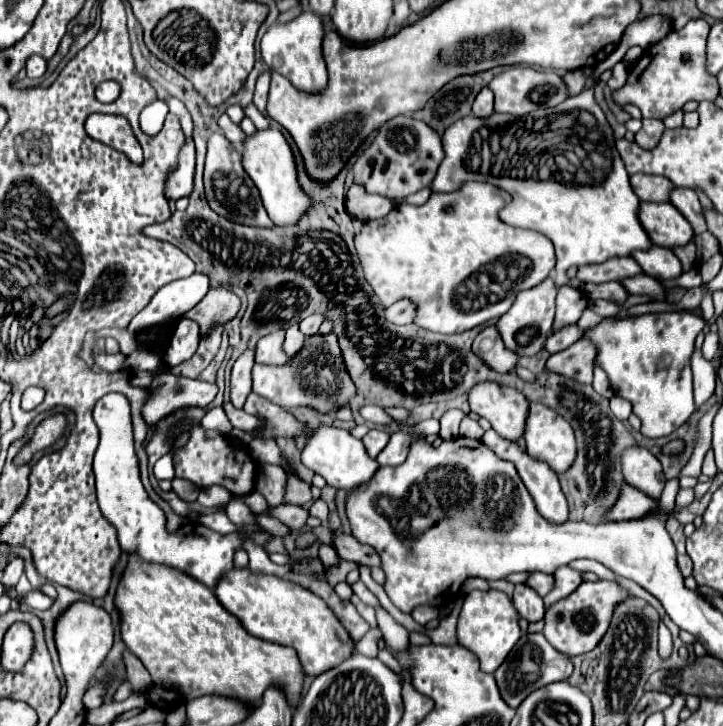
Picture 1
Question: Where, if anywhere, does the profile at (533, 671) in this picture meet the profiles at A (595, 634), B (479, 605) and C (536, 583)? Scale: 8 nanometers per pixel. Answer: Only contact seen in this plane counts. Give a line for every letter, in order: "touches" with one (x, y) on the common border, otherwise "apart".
A: touches (554, 647)
B: touches (508, 653)
C: apart

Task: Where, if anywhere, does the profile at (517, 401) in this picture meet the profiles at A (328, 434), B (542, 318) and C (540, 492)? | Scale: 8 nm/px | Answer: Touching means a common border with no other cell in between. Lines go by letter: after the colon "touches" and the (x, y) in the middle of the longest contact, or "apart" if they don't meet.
A: apart
B: apart
C: touches (503, 436)

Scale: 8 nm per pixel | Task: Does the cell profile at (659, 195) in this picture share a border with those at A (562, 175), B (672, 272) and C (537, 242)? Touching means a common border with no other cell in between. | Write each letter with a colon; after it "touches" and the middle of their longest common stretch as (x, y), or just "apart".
A: touches (633, 190)
B: apart
C: apart

